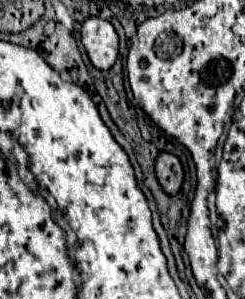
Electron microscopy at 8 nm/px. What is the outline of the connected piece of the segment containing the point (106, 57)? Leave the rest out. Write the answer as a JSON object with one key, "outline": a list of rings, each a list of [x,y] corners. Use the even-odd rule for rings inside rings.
{"outline":[[[89,16],[81,26],[81,42],[97,70],[109,70],[119,52],[119,36],[111,22]]]}

